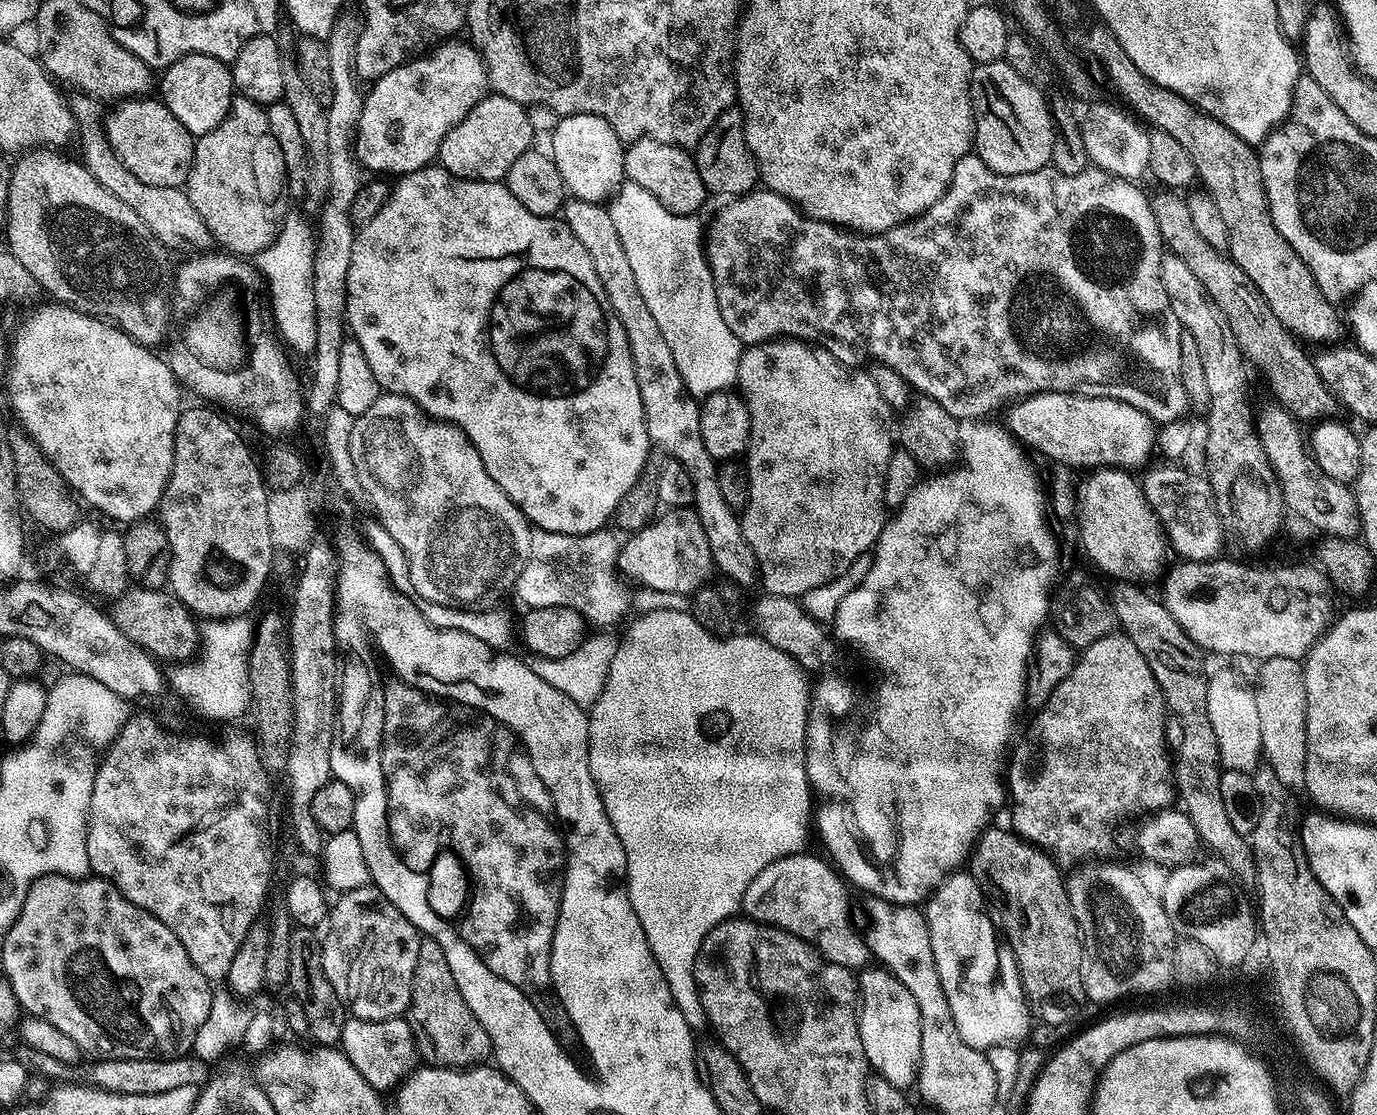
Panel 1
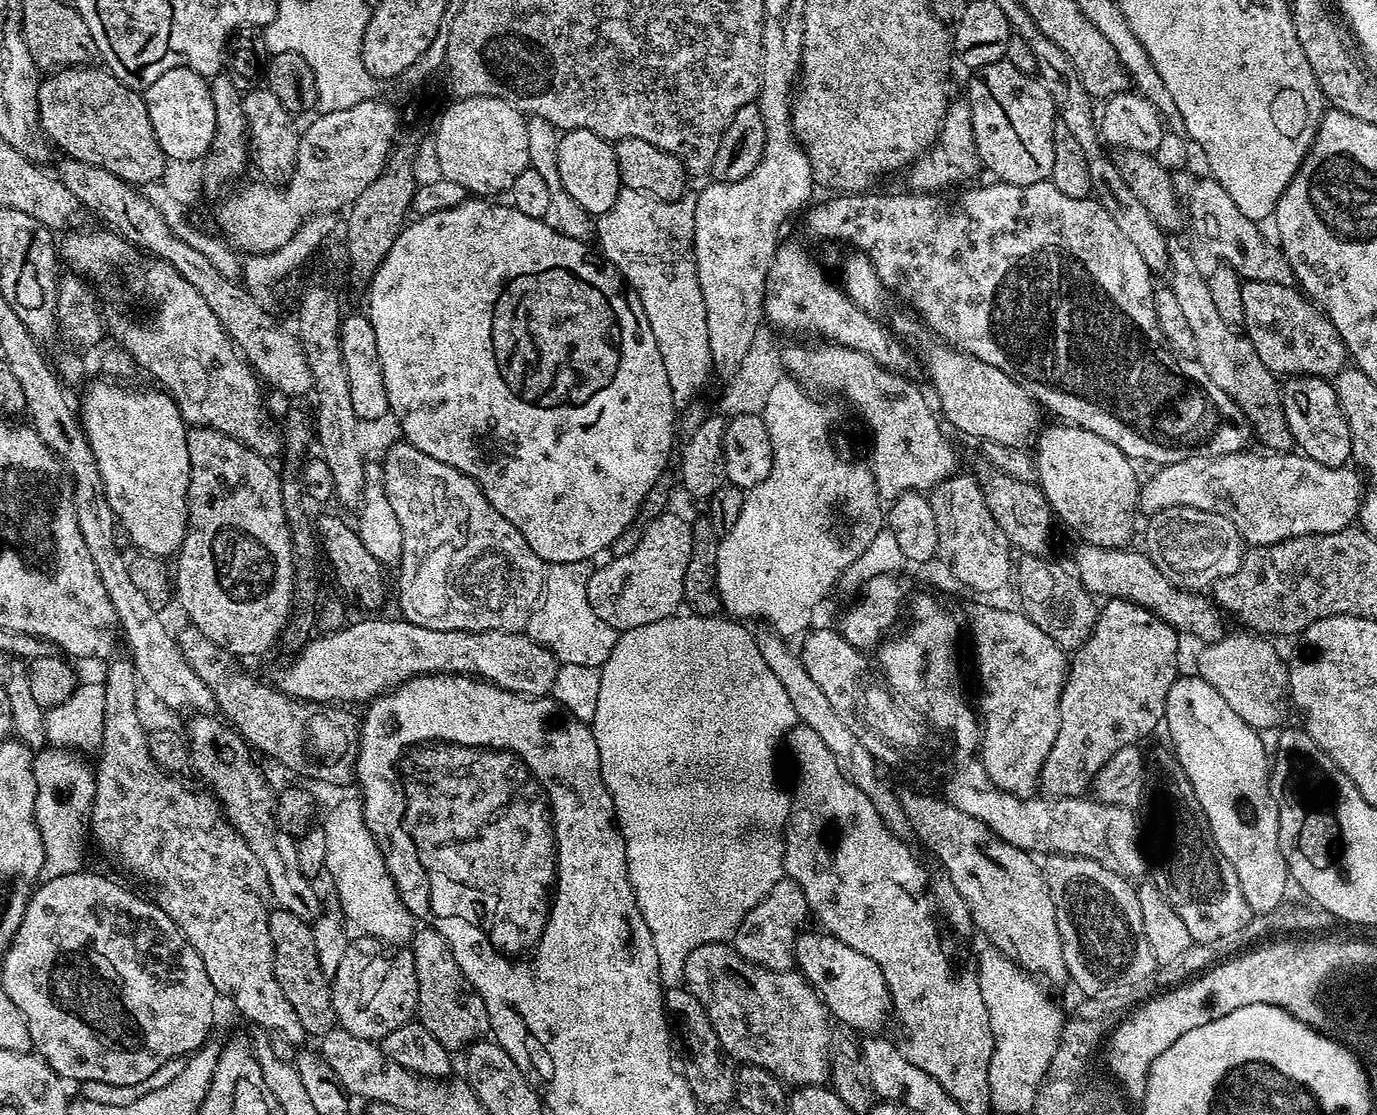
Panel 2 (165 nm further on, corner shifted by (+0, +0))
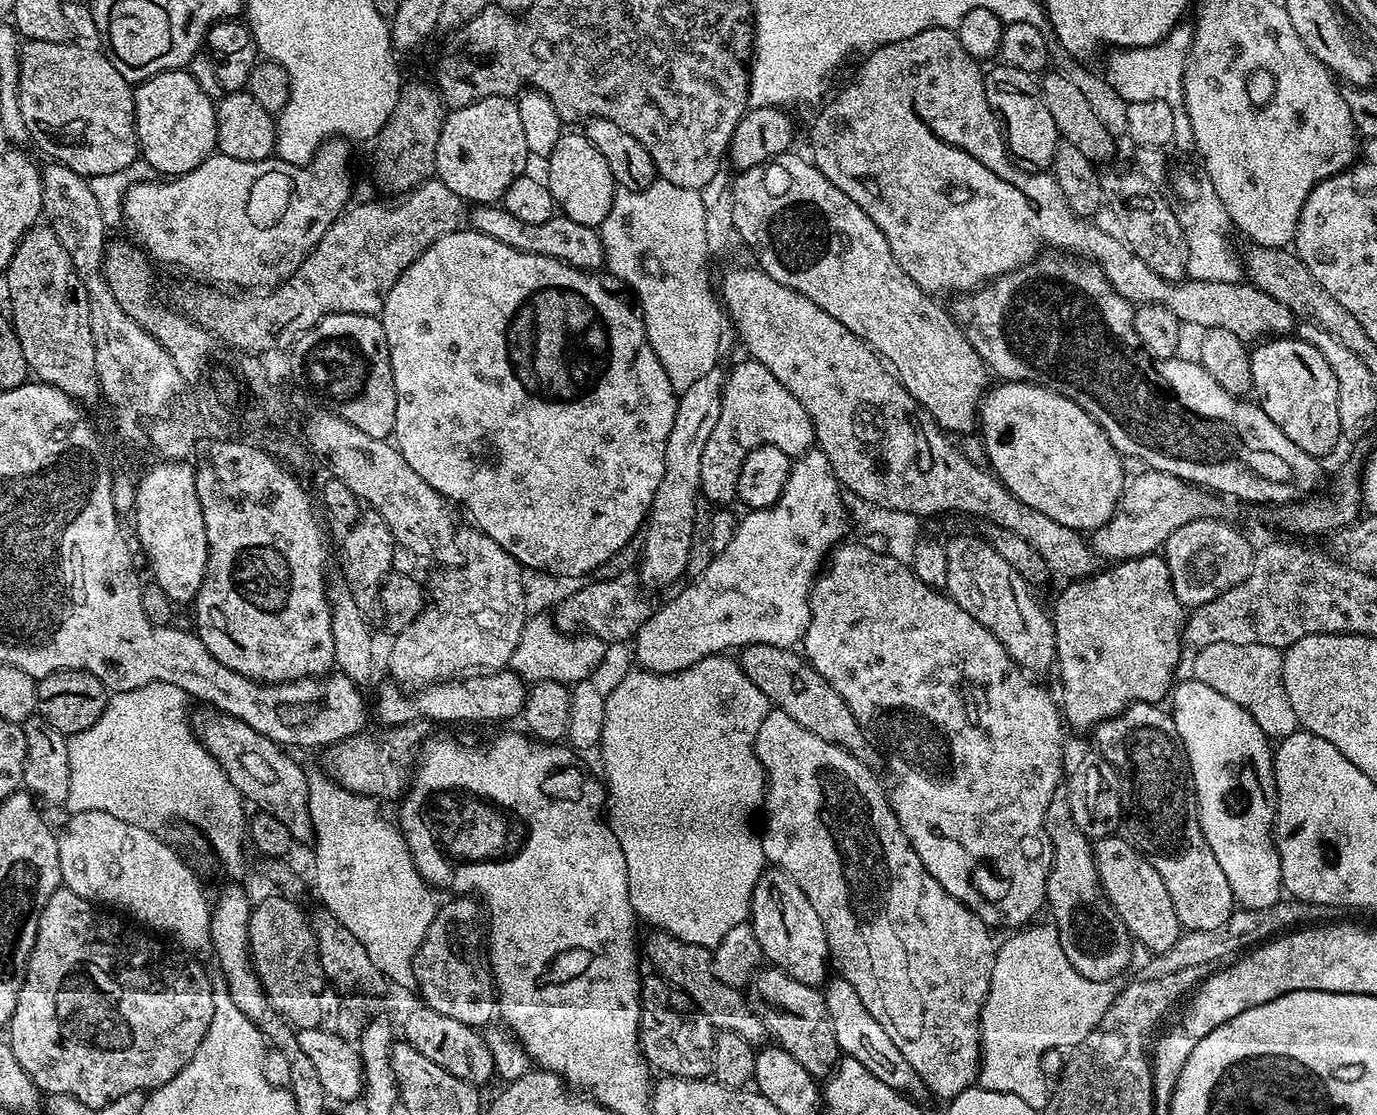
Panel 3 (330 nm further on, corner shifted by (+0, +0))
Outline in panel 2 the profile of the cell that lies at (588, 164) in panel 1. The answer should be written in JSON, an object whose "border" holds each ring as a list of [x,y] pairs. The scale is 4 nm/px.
{"border":[[[574,130],[563,133],[557,139],[558,174],[562,174],[562,186],[582,210],[586,210],[593,218],[606,214],[614,206],[621,190],[616,149],[609,141],[590,130]]]}

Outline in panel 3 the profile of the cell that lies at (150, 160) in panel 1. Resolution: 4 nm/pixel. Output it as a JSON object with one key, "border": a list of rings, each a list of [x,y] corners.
{"border":[[[29,40],[20,46],[20,105],[22,122],[26,122],[28,140],[36,143],[57,164],[64,164],[78,175],[88,178],[117,173],[139,159],[136,134],[135,91],[131,81],[122,78],[107,55],[80,42],[38,42]]]}

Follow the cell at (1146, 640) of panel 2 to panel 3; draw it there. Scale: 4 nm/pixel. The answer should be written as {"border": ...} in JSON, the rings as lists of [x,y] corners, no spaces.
{"border":[[[1163,555],[1140,556],[1136,560],[1122,560],[1108,566],[1108,569],[1097,571],[1095,574],[1067,585],[1068,589],[1056,600],[1056,612],[1054,611],[1054,627],[1056,630],[1056,664],[1060,668],[1060,696],[1058,692],[1058,704],[1062,709],[1062,720],[1069,729],[1088,728],[1095,729],[1097,724],[1104,720],[1114,718],[1119,712],[1124,712],[1131,704],[1160,704],[1171,693],[1174,687],[1172,671],[1180,664],[1180,648],[1182,649],[1182,637],[1184,634],[1184,621],[1186,609],[1178,602],[1178,598],[1172,589],[1168,567]]]}

